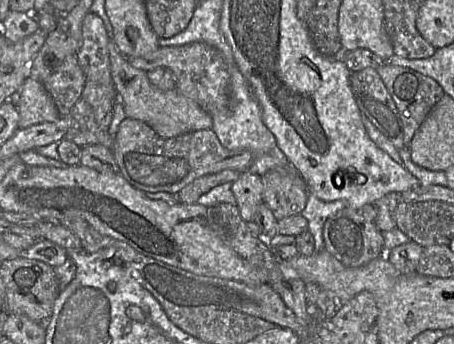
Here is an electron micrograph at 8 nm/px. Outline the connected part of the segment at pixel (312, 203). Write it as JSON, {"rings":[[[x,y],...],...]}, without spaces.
{"rings":[[[309,191],[305,208],[300,213],[308,221],[308,231],[314,238],[314,250],[320,252],[323,247],[323,226],[326,220],[345,208],[341,200],[326,202]]]}

